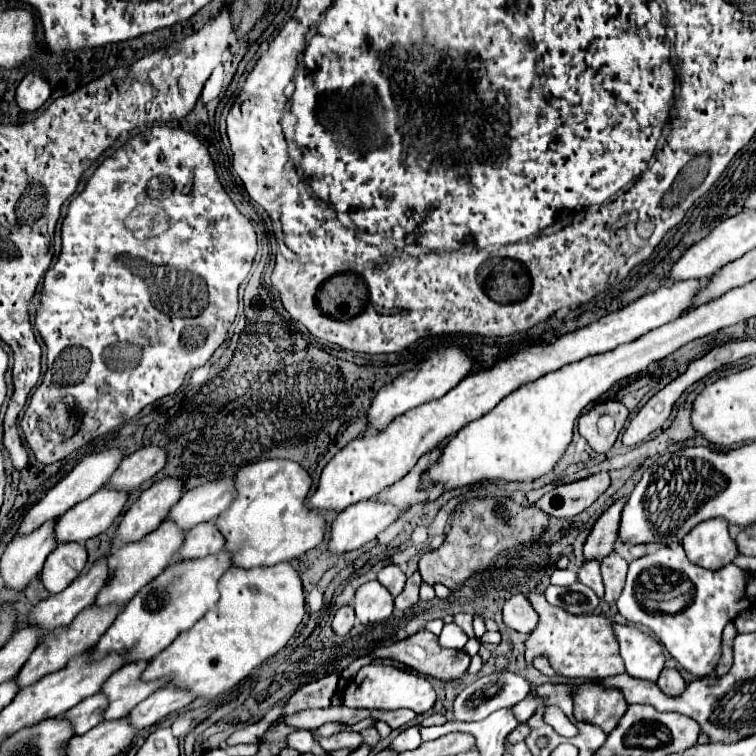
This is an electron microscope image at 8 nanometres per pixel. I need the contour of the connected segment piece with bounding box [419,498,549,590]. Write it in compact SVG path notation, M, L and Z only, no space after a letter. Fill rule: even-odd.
M469 498L461 502L451 514L451 530L445 542L431 552L425 552L419 560L419 574L429 586L443 584L449 590L459 590L477 572L489 568L489 564L509 552L509 548L525 542L535 542L549 526L549 516L537 506L517 504L513 498Z

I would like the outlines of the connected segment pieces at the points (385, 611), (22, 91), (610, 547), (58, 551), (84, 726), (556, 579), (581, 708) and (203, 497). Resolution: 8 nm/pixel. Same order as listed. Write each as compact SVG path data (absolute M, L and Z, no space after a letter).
M377 580L359 586L355 594L355 614L361 624L383 622L393 612L393 596Z
M29 72L17 86L15 100L19 108L23 108L25 112L33 112L39 106L43 106L49 96L51 96L51 86L47 78L41 72Z
M627 496L619 498L597 518L583 546L585 560L601 560L611 552L615 552L615 542L619 540L619 524L621 524L621 512L625 502Z
M83 544L57 546L45 560L41 572L43 586L51 594L63 592L81 574L85 560L87 560L87 550Z
M93 694L89 698L81 700L71 710L67 710L63 714L63 718L71 722L73 734L83 734L83 732L87 732L99 724L101 712L103 712L103 698L99 698L99 694Z
M555 570L551 576L551 584L555 586L571 586L577 582L577 574L573 570Z
M593 682L575 686L571 696L575 718L599 726L605 734L615 730L627 710L627 702L619 690L611 690Z
M231 478L223 482L207 482L207 486L197 486L195 490L185 492L169 510L167 520L175 522L183 532L187 532L201 522L213 520L231 504L231 498L235 498Z

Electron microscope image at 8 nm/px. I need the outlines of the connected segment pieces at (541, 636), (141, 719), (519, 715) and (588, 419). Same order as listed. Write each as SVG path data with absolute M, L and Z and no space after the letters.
M529 592L529 602L539 614L539 624L535 632L525 640L527 664L533 664L535 658L545 656L551 668L567 678L605 678L611 674L625 672L609 618L595 614L573 616L563 608L549 604L545 596L537 592Z
M171 686L161 688L155 694L147 696L143 702L139 702L127 714L127 720L137 730L151 728L159 720L163 720L167 714L185 708L189 702L193 702L193 698L191 698L191 694L183 694L183 690L171 690Z
M527 696L524 700L513 707L513 714L518 722L527 721L538 707L544 705L544 698Z
M607 400L595 404L589 412L579 418L579 434L589 442L589 446L597 454L605 454L611 450L627 418L629 410L621 402Z

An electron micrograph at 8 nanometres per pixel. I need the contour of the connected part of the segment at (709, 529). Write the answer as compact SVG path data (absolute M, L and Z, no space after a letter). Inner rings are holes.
M723 518L701 522L683 538L687 558L703 568L719 570L731 564L737 556L737 544L729 534L729 524Z

